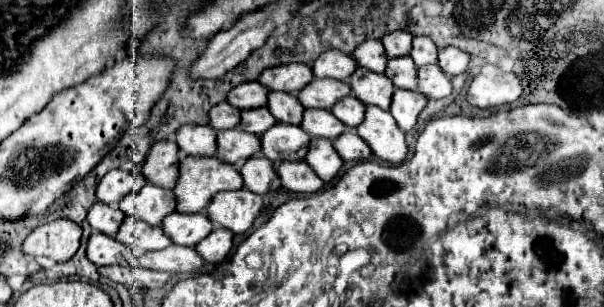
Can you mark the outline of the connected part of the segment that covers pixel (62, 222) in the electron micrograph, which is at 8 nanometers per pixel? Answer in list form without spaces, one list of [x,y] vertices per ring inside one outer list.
[[[70,218],[52,220],[44,226],[38,226],[26,240],[24,240],[24,254],[28,256],[48,256],[56,262],[70,260],[78,246],[80,246],[82,230]]]

